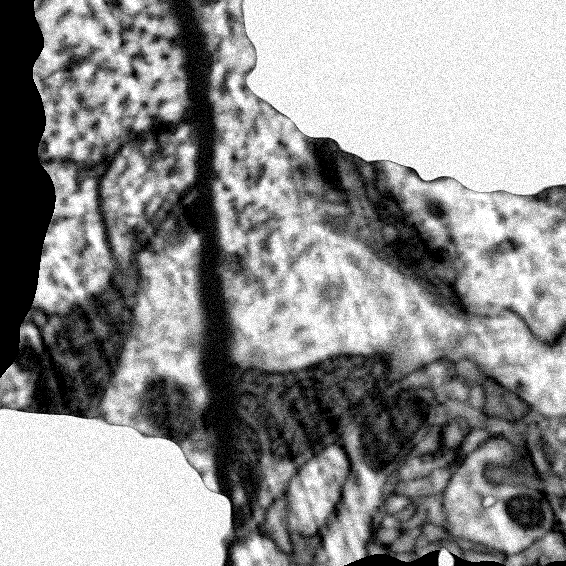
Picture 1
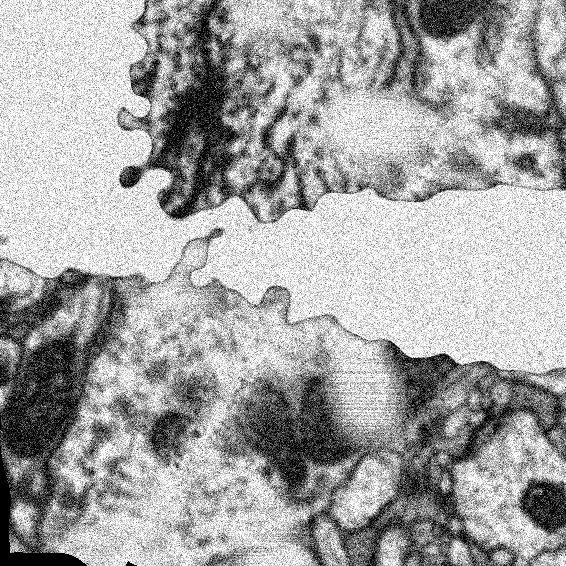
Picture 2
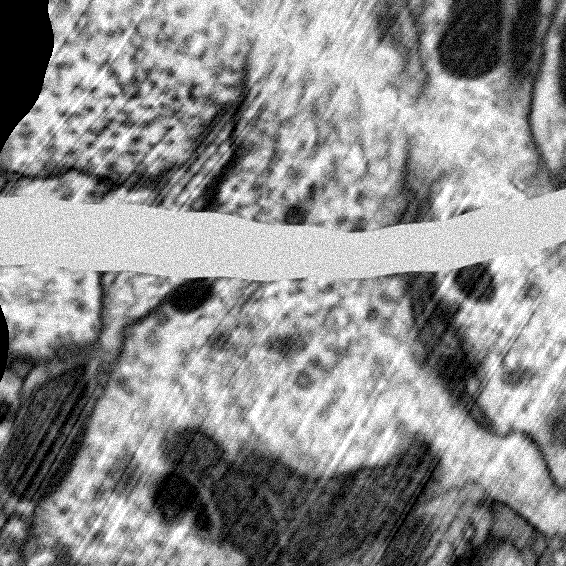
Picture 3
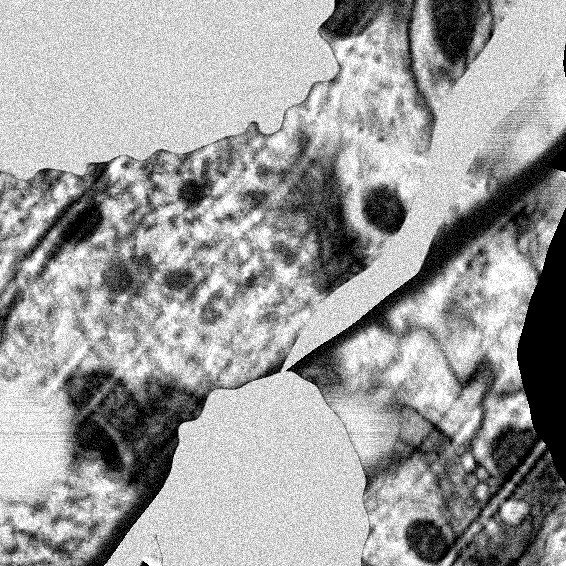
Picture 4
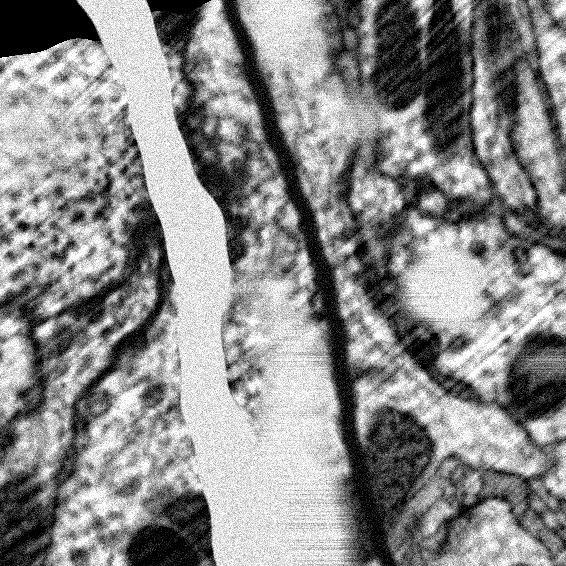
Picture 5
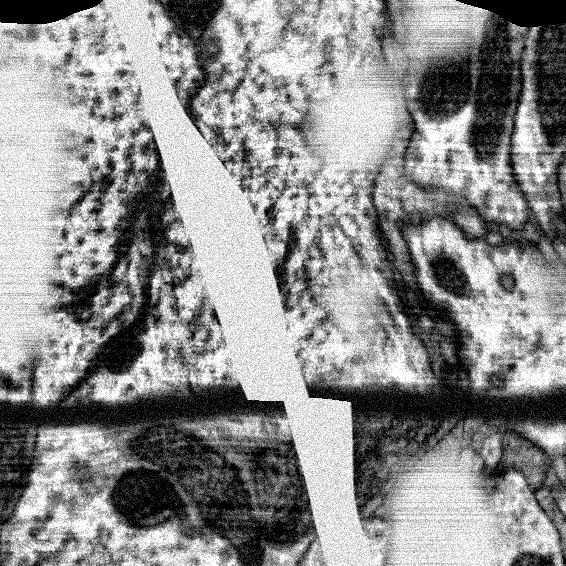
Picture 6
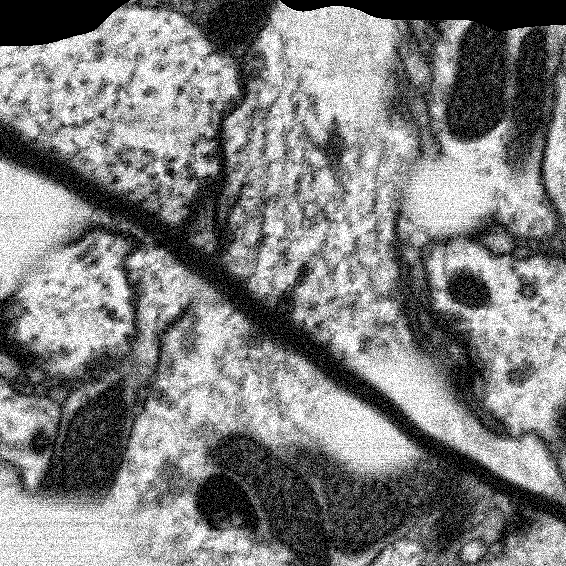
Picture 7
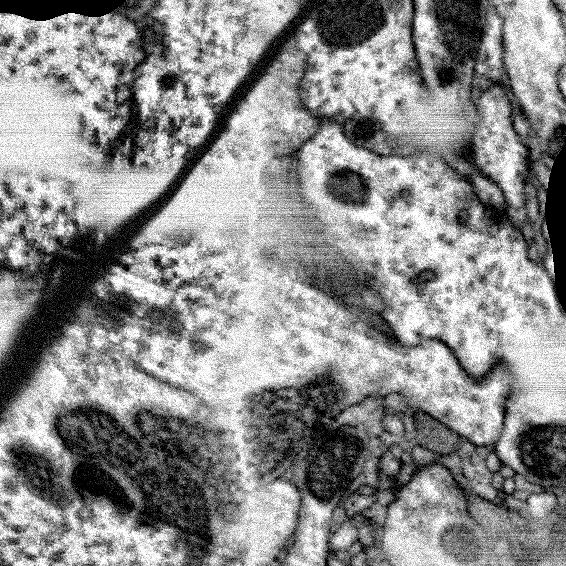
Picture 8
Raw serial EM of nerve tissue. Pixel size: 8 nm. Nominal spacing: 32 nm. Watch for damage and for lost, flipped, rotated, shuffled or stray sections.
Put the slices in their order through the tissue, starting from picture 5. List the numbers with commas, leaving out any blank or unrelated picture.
5, 2, 6, 7, 3, 4, 8, 1

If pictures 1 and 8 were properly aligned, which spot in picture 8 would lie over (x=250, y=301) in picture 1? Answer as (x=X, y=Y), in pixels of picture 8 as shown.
(x=188, y=355)

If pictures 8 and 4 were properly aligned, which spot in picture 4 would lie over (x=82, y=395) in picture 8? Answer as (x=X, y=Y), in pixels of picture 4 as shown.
(x=98, y=360)

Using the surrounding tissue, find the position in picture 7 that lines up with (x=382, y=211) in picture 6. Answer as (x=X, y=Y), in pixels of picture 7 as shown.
(x=406, y=241)

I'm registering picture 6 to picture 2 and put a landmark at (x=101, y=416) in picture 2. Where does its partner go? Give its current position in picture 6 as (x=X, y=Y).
(x=54, y=481)

